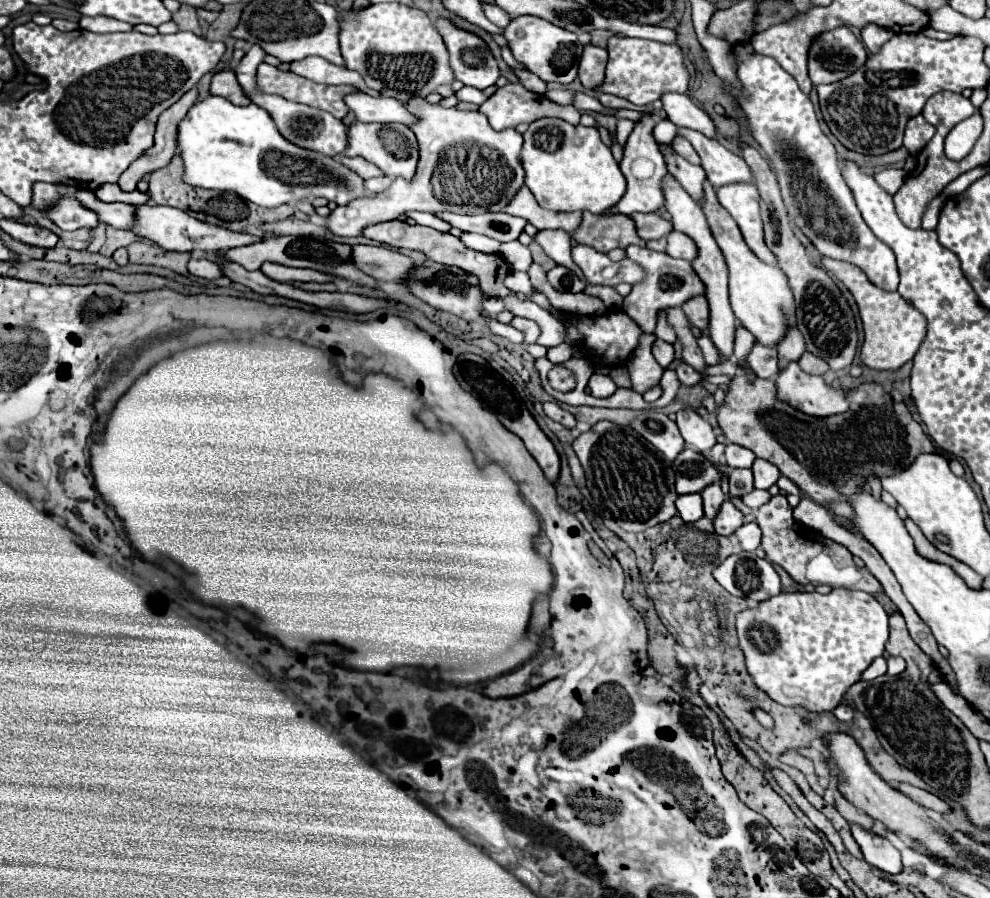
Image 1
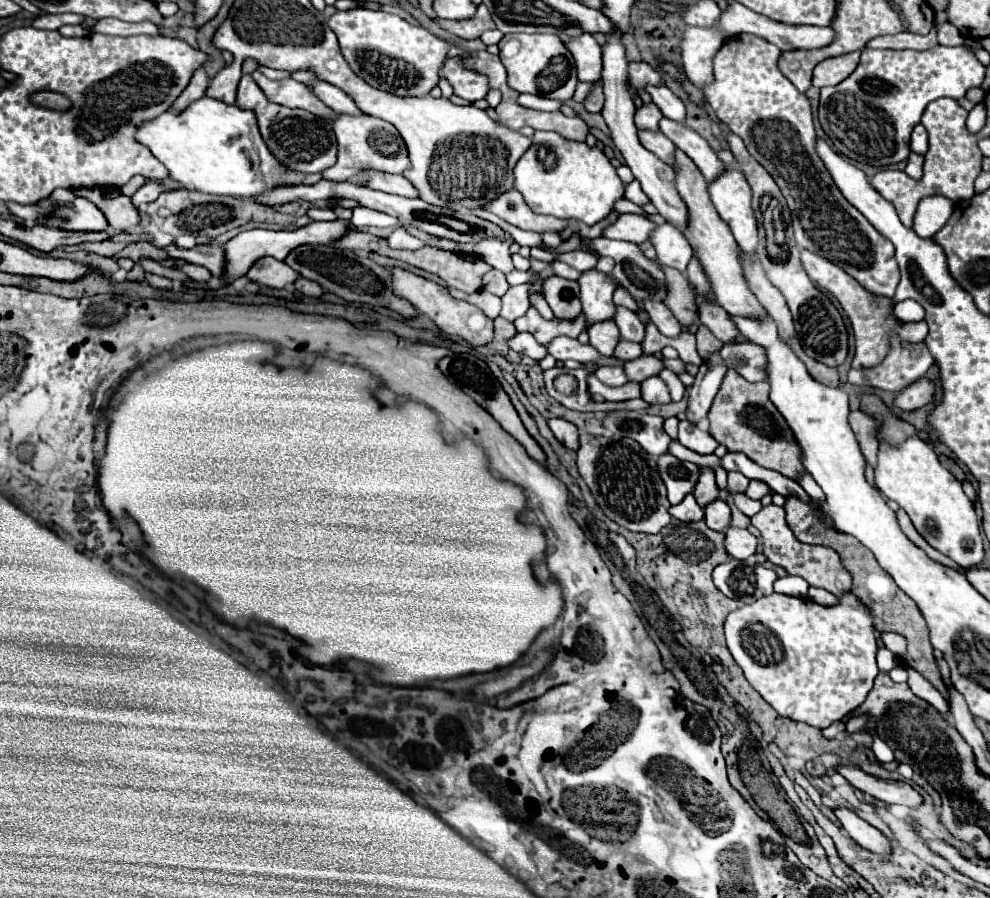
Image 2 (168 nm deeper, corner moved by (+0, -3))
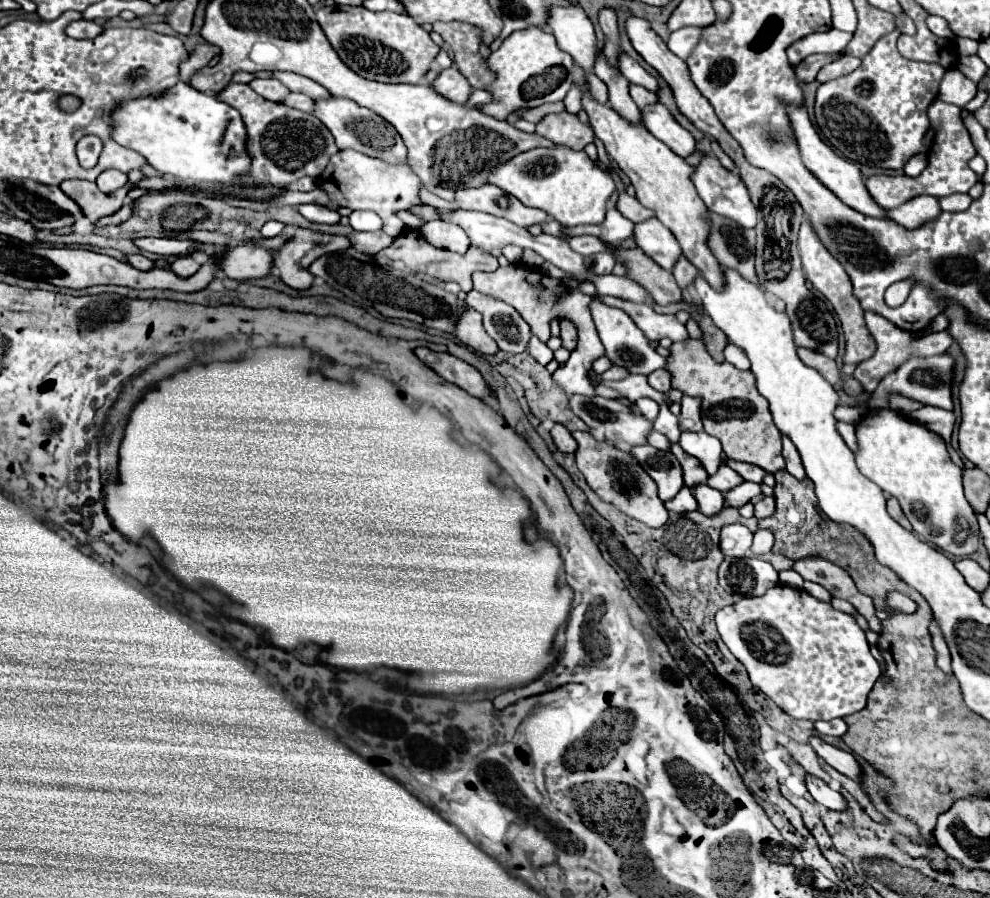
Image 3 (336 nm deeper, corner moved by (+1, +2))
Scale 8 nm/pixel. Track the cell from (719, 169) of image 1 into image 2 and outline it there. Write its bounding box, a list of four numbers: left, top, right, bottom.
[660,117,726,183]

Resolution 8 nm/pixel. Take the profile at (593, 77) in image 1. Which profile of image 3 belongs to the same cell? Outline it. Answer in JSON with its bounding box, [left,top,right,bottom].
[549,4,597,72]

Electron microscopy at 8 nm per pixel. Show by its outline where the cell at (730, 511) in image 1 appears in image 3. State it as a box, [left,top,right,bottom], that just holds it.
[695,484,725,516]

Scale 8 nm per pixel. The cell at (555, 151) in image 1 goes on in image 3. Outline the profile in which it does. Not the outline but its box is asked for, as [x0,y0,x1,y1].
[489,146,615,226]

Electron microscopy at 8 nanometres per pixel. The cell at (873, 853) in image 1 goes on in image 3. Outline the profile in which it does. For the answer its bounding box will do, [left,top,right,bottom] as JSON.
[807,774,847,812]

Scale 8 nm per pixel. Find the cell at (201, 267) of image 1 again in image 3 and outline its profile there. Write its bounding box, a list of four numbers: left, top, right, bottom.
[171,256,201,278]

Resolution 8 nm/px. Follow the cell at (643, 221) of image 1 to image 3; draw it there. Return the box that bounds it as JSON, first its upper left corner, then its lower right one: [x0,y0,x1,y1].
[565,208,633,244]

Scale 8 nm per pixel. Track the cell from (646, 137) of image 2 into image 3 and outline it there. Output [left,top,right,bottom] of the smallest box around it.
[593,44,643,126]

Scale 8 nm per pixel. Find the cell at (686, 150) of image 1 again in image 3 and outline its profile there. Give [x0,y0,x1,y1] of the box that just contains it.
[573,70,725,290]

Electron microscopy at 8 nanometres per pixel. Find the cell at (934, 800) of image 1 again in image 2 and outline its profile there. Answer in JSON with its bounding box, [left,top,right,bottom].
[834,765,922,807]

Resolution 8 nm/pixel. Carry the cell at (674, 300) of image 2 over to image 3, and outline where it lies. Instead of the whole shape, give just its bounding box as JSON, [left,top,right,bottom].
[619,250,681,306]

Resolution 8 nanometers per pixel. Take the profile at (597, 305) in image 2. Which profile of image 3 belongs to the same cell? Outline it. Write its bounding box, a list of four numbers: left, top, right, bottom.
[589,298,667,374]

